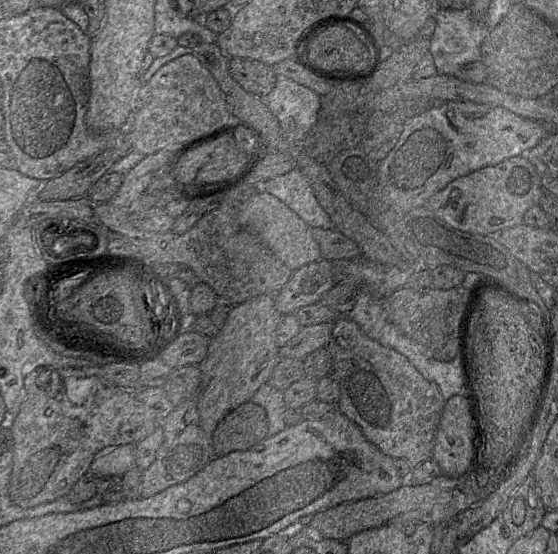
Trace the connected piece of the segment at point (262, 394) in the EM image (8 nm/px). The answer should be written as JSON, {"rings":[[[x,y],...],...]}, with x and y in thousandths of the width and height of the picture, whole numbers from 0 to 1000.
{"rings":[[[473,691],[450,717],[448,726],[475,740],[480,762],[480,789],[487,789],[514,773],[509,760],[509,744],[514,733],[509,726],[507,706]]]}

